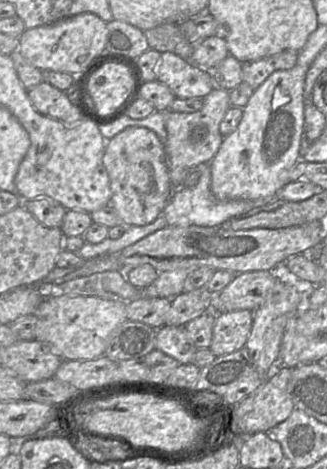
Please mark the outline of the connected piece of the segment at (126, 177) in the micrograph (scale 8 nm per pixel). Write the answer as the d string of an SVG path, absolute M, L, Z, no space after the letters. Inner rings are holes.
M130 126L106 139L103 165L107 171L111 205L125 226L144 226L162 214L174 192L166 165L163 142L157 134L141 126Z

